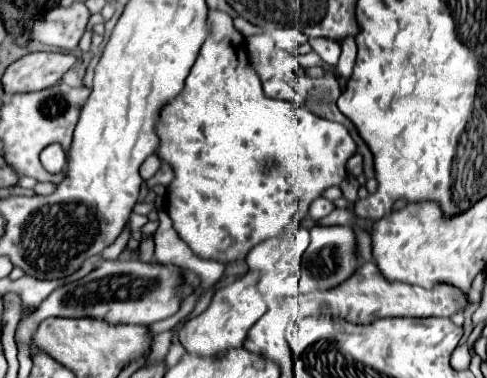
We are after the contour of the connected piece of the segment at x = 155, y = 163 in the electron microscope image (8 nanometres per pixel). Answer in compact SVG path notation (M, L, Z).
M151 155L147 161L143 161L143 167L139 169L139 173L141 173L141 179L143 179L143 181L151 179L151 177L157 173L159 165L161 165L161 161L159 161L159 157L157 157L157 155Z

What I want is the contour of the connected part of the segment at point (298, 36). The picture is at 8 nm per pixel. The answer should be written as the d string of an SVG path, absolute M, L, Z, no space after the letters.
M283 27L283 29L275 31L273 39L275 39L275 45L279 49L285 49L285 51L295 51L301 43L307 41L307 37L295 27Z

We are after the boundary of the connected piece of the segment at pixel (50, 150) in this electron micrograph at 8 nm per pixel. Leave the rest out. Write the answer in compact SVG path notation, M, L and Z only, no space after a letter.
M57 143L47 145L47 147L41 151L41 163L43 163L43 167L45 167L49 173L59 173L59 171L63 171L67 159L65 159L65 151L61 149L61 145L57 145Z

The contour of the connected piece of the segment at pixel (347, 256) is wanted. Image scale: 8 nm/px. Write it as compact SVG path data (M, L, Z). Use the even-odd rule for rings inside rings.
M335 225L335 227L313 227L311 229L311 243L303 255L301 265L301 281L299 291L311 293L311 291L325 291L333 289L339 283L343 283L359 265L357 261L357 239L349 225Z

